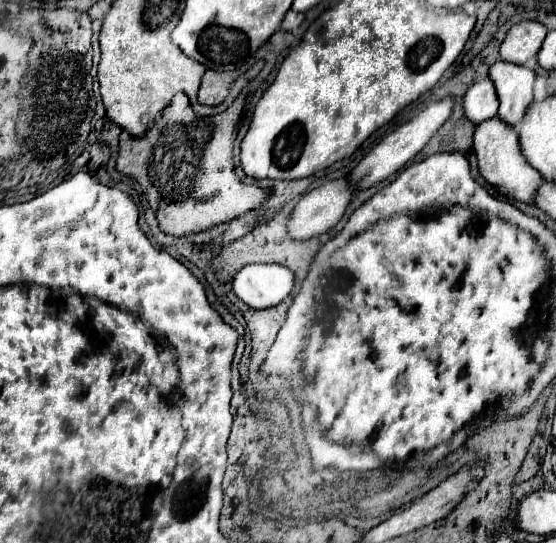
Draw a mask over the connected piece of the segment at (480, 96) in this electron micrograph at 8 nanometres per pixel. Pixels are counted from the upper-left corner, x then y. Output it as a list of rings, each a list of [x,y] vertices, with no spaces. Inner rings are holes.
[[[490,78],[478,80],[474,86],[468,88],[462,106],[466,118],[474,124],[494,118],[498,112],[498,96],[494,94],[494,82],[490,82]]]

